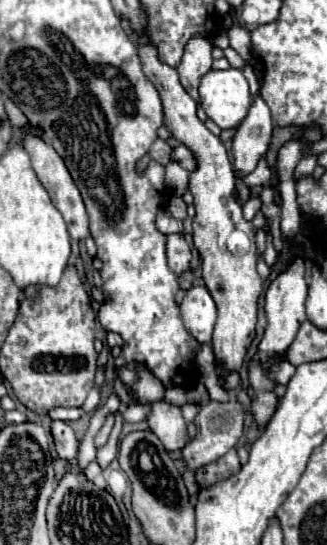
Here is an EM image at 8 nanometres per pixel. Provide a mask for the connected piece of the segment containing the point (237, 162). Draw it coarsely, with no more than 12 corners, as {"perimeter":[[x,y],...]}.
{"perimeter":[[261,96],[233,136],[233,168],[265,158],[273,122]]}

